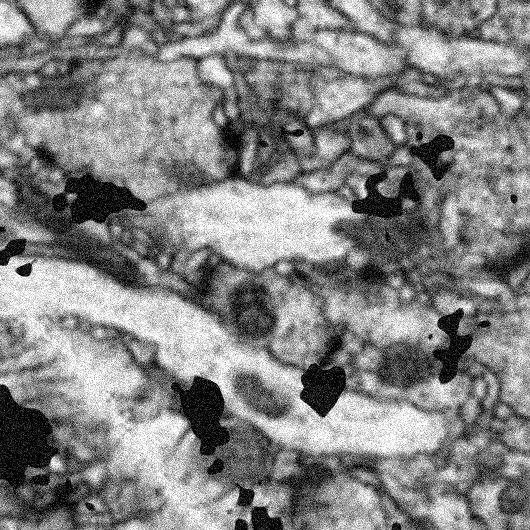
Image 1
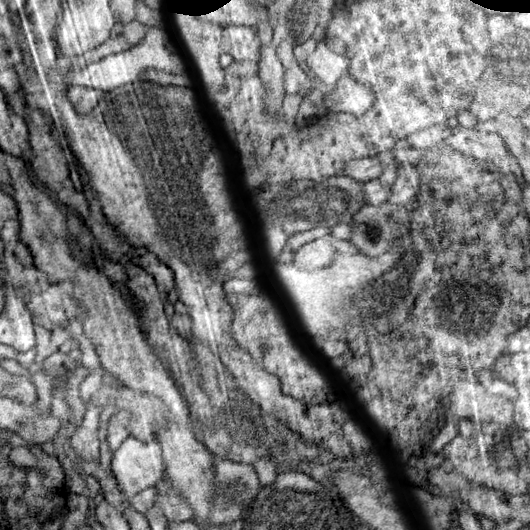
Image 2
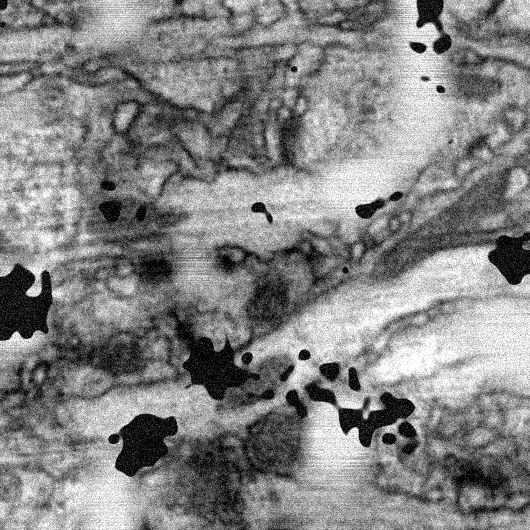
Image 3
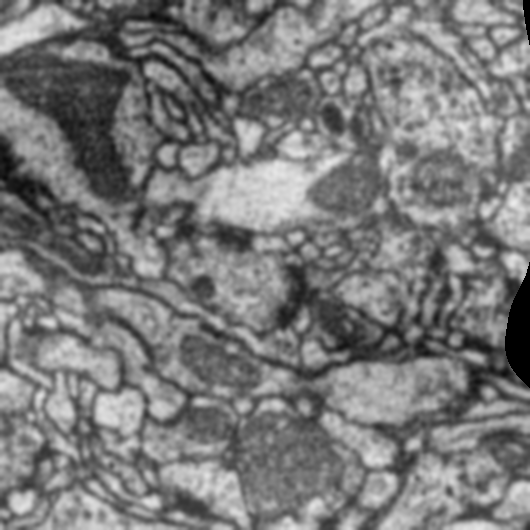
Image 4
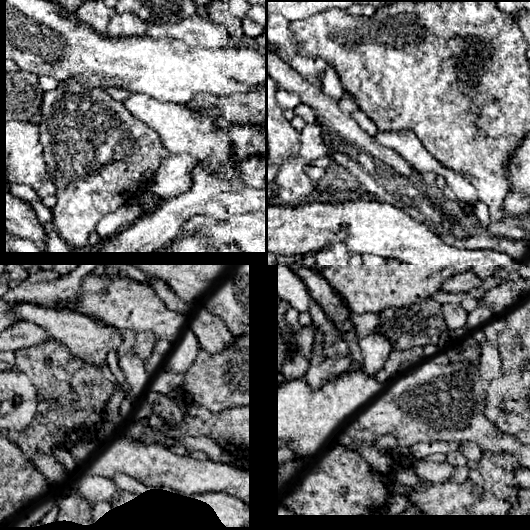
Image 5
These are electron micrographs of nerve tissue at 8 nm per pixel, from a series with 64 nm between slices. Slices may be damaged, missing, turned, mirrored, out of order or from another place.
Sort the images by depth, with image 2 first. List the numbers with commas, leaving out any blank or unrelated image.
2, 4, 5, 3, 1

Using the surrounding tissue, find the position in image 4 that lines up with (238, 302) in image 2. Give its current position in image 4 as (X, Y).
(170, 247)

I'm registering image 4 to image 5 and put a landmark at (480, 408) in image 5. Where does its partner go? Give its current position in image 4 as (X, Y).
(380, 192)

